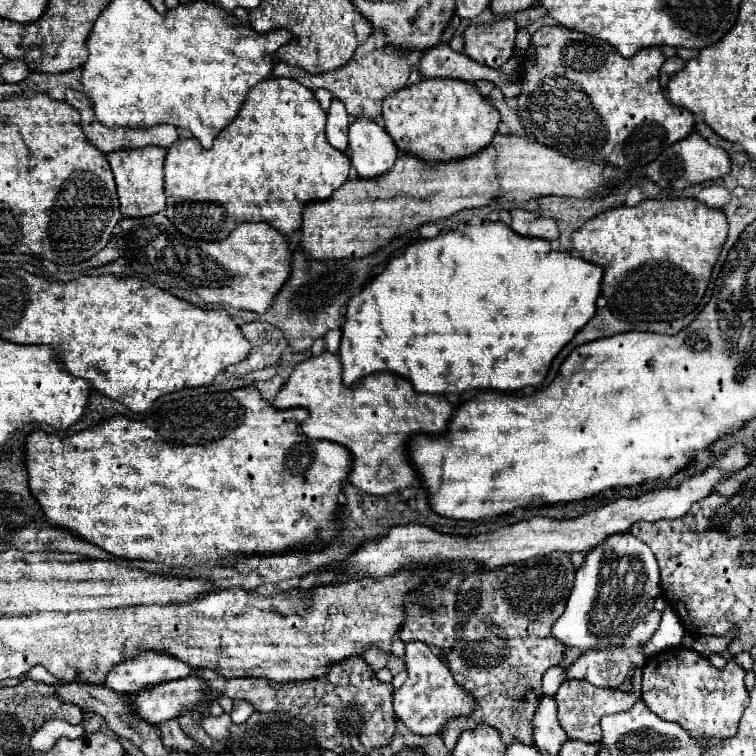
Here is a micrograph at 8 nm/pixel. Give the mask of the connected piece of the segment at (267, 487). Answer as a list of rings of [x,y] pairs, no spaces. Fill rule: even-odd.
[[[244,387],[244,389],[234,389],[234,391],[208,391],[208,393],[188,393],[188,389],[168,393],[160,397],[150,415],[146,419],[134,421],[124,415],[114,415],[90,429],[78,431],[76,435],[70,437],[56,437],[48,435],[42,429],[36,429],[28,435],[24,451],[24,463],[28,471],[28,485],[34,495],[34,499],[40,503],[46,519],[60,527],[68,529],[70,533],[82,537],[88,543],[98,545],[100,549],[106,549],[108,553],[124,559],[140,559],[140,561],[154,561],[154,563],[164,563],[172,567],[192,567],[192,565],[202,565],[202,563],[220,563],[220,565],[232,565],[236,561],[242,561],[252,555],[272,555],[272,553],[282,553],[284,549],[290,547],[306,547],[318,549],[326,545],[334,533],[338,531],[336,527],[336,509],[338,509],[338,495],[342,491],[342,483],[348,477],[348,467],[352,465],[350,453],[332,443],[332,441],[318,441],[318,439],[308,439],[302,429],[300,421],[308,417],[306,409],[276,409],[274,405],[266,403],[256,387]]]

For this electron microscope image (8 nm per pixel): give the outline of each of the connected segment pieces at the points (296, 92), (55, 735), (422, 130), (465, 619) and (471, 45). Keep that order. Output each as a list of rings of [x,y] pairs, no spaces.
[[[270,77],[254,85],[238,113],[238,117],[224,127],[214,139],[210,151],[202,149],[198,141],[176,141],[164,163],[164,215],[186,237],[202,241],[222,241],[230,231],[244,221],[264,221],[288,235],[302,227],[302,209],[310,201],[330,199],[332,193],[348,181],[350,159],[346,153],[334,149],[324,133],[326,111],[316,101],[314,93],[294,79]]]
[[[50,721],[50,723],[42,725],[42,727],[34,733],[30,745],[32,745],[34,751],[48,751],[50,747],[56,745],[56,741],[58,741],[60,737],[78,739],[78,735],[82,735],[82,733],[84,733],[84,727],[82,727],[82,725],[70,725],[70,723],[66,723],[66,721]]]
[[[424,79],[384,97],[382,119],[400,151],[416,155],[426,163],[450,163],[452,159],[476,155],[476,151],[488,147],[500,123],[498,111],[476,87],[456,79]]]
[[[552,553],[552,555],[540,557],[540,559],[528,559],[528,561],[522,561],[522,563],[514,563],[514,565],[498,567],[498,569],[492,569],[492,571],[484,571],[484,575],[482,575],[482,573],[478,573],[478,575],[474,575],[474,573],[472,573],[472,575],[454,573],[446,585],[438,585],[438,587],[436,587],[432,581],[428,581],[426,587],[422,589],[422,595],[424,595],[422,601],[428,603],[428,605],[422,605],[422,607],[420,607],[420,603],[412,603],[412,607],[408,605],[408,615],[410,615],[410,619],[406,621],[406,627],[402,627],[400,631],[402,641],[404,643],[422,641],[422,643],[426,643],[426,645],[436,645],[438,649],[446,651],[446,661],[448,661],[448,667],[450,667],[452,677],[454,677],[460,687],[463,687],[472,695],[472,699],[476,699],[476,713],[468,715],[468,719],[458,719],[458,721],[448,723],[448,727],[444,727],[442,737],[444,737],[444,743],[446,743],[448,751],[454,749],[454,745],[456,745],[456,741],[458,741],[458,737],[460,737],[462,731],[474,729],[474,727],[480,725],[480,723],[488,723],[490,727],[494,727],[494,729],[500,733],[500,737],[502,737],[502,741],[506,743],[506,747],[508,747],[508,743],[512,743],[512,741],[528,743],[528,745],[534,743],[534,737],[532,737],[532,719],[534,719],[534,713],[536,713],[536,707],[538,707],[538,699],[542,697],[542,675],[544,675],[544,671],[546,671],[548,667],[558,665],[558,663],[564,659],[564,651],[566,651],[564,643],[556,643],[556,641],[552,639],[550,629],[552,629],[554,621],[564,613],[566,599],[568,599],[568,595],[570,595],[570,591],[572,591],[574,573],[576,573],[576,569],[574,569],[568,553]]]
[[[512,17],[494,23],[470,25],[464,31],[464,53],[482,65],[500,69],[514,53],[516,31],[518,25]]]

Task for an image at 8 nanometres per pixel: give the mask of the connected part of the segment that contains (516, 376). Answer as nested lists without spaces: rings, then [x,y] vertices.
[[[468,223],[458,231],[440,233],[438,237],[426,241],[416,241],[404,251],[404,255],[390,259],[386,269],[380,275],[376,275],[354,299],[350,299],[346,311],[346,323],[342,327],[342,343],[338,351],[344,365],[344,385],[352,385],[354,381],[376,371],[390,371],[410,379],[416,391],[432,395],[460,394],[470,389],[488,389],[488,387],[498,391],[518,391],[524,387],[536,387],[546,379],[548,369],[554,357],[560,353],[560,349],[566,343],[570,343],[572,337],[594,317],[596,299],[600,295],[600,279],[602,279],[602,269],[598,265],[592,265],[570,253],[554,251],[550,243],[544,239],[538,241],[538,239],[520,237],[504,223],[480,223],[480,225]]]

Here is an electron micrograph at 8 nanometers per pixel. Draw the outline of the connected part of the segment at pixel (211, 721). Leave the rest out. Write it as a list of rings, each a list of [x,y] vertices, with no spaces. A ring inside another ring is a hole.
[[[222,713],[220,717],[212,717],[212,715],[208,715],[208,717],[204,717],[204,723],[202,723],[202,727],[206,729],[206,733],[212,737],[212,739],[216,739],[216,741],[222,741],[224,737],[226,737],[226,731],[230,729],[230,715],[228,713]]]

